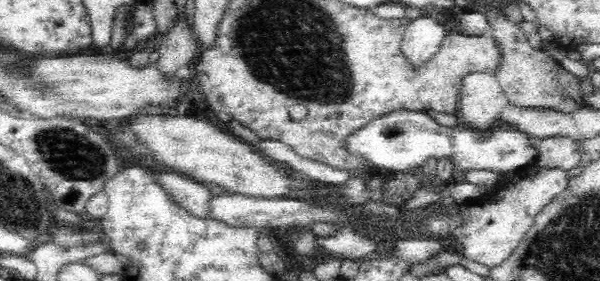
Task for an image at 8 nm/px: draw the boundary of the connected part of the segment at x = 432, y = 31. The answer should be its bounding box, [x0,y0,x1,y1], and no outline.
[400,16,445,72]

